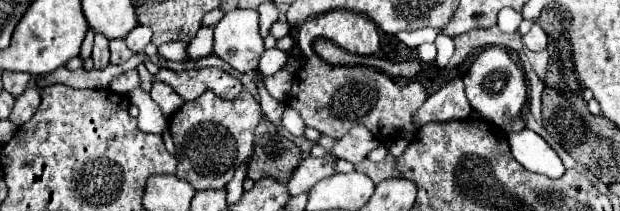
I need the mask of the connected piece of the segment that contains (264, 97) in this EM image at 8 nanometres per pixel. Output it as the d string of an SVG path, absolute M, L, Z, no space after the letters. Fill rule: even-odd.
M263 79L257 85L259 92L259 104L264 114L276 125L281 125L282 115L285 109L285 104L277 102L266 90Z

